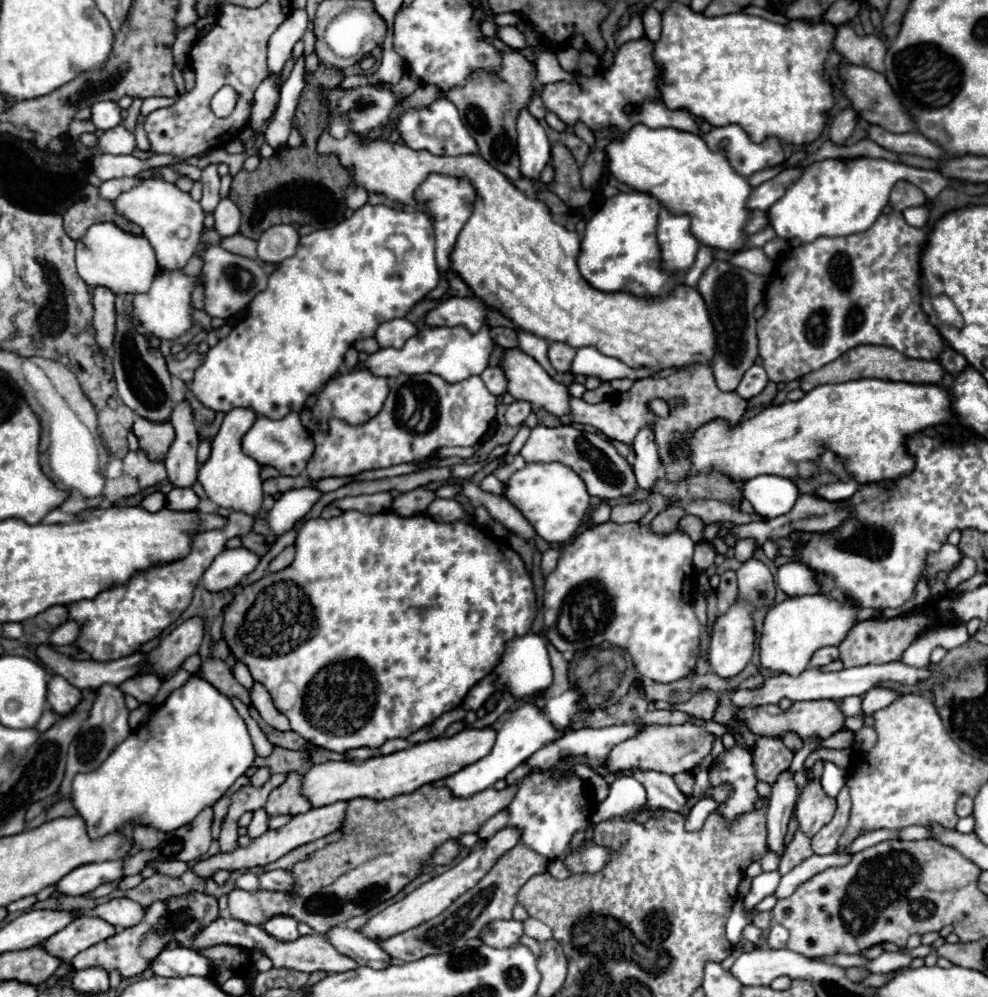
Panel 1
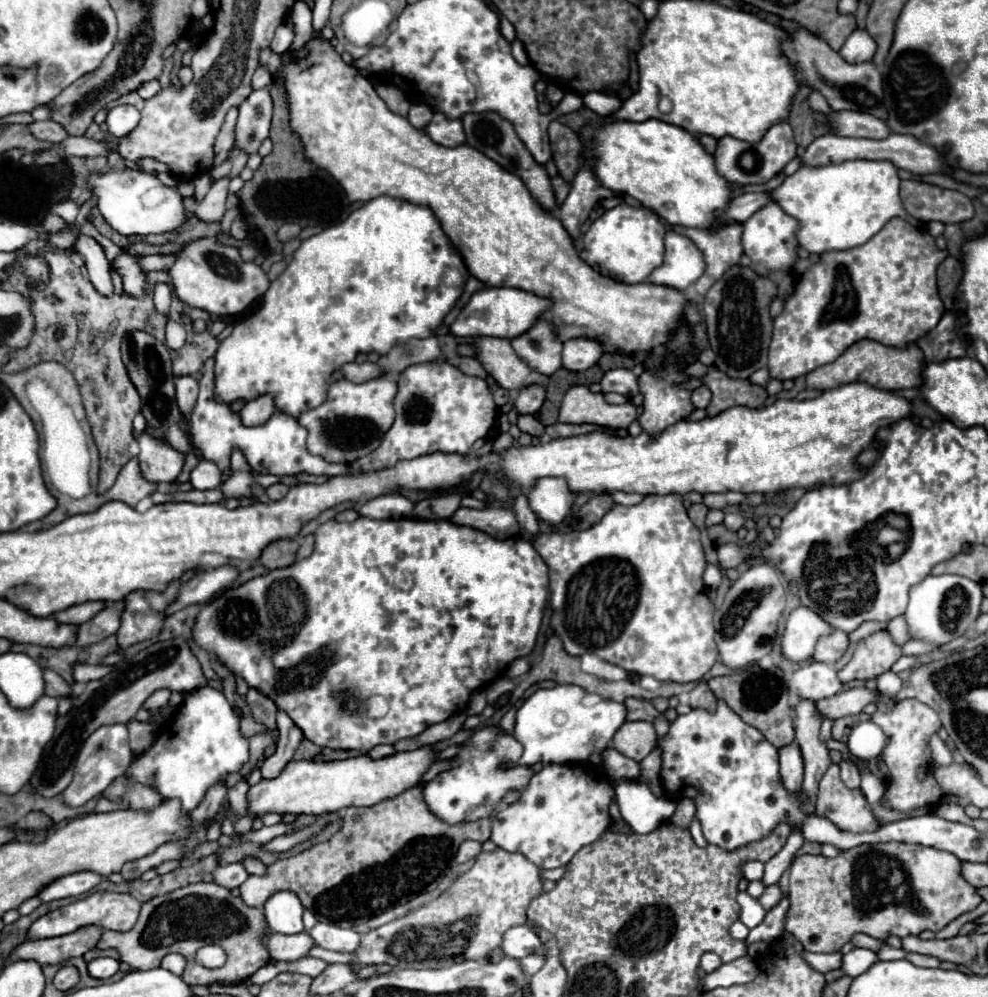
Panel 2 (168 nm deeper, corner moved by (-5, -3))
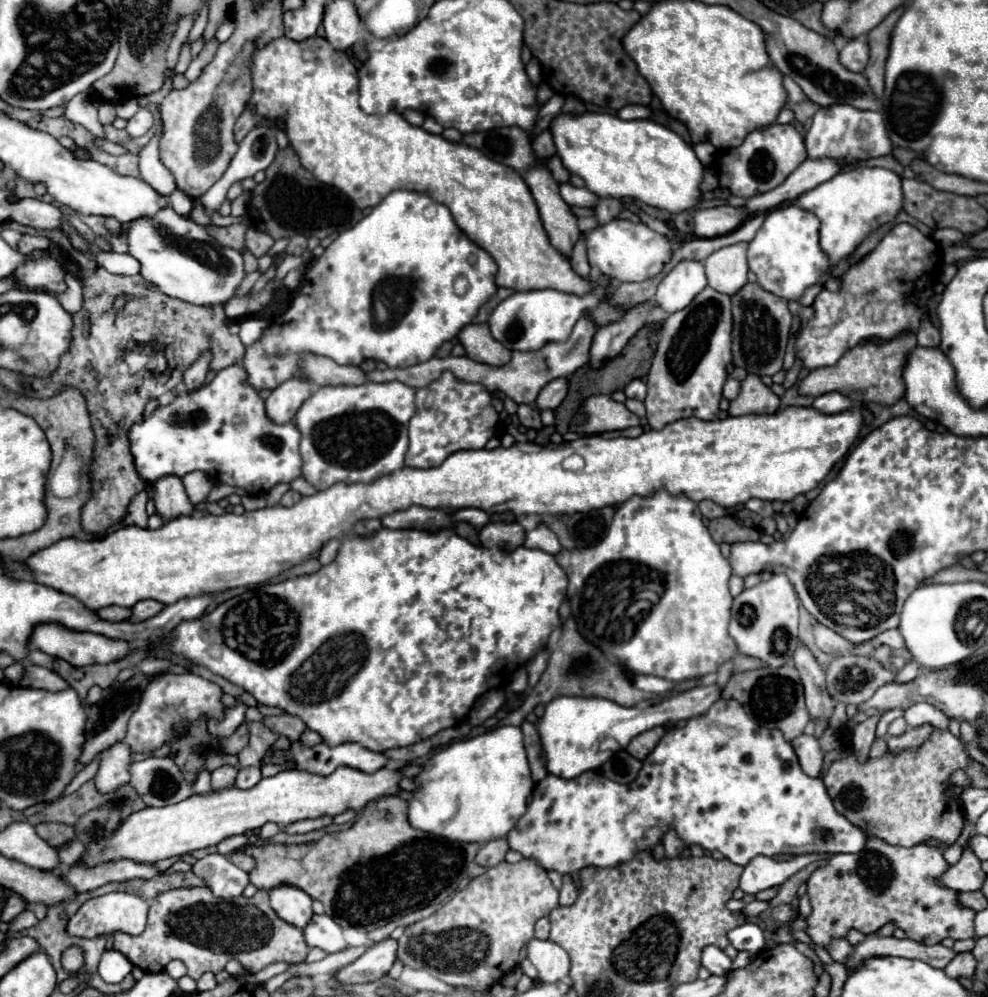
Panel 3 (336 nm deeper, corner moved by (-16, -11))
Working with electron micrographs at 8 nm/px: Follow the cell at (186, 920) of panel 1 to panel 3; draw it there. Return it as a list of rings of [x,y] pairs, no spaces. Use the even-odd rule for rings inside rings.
[[[208,887],[172,889],[168,893],[160,893],[160,897],[156,897],[150,905],[144,933],[136,937],[116,933],[114,949],[146,973],[160,973],[172,959],[180,959],[188,967],[188,977],[194,981],[198,981],[206,971],[216,975],[224,971],[224,967],[230,975],[243,976],[242,967],[250,973],[258,973],[278,961],[300,963],[308,953],[302,931],[276,917],[266,891],[256,891],[250,899],[242,895],[234,899],[220,899],[214,897]]]

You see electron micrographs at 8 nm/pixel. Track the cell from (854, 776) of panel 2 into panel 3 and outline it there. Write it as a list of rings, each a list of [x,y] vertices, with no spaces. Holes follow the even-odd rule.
[[[868,717],[866,721],[858,723],[856,731],[854,731],[854,737],[852,737],[852,747],[856,751],[856,759],[860,763],[866,761],[868,757],[868,751],[870,751],[870,745],[874,743],[876,739],[876,723],[878,723],[878,717]]]

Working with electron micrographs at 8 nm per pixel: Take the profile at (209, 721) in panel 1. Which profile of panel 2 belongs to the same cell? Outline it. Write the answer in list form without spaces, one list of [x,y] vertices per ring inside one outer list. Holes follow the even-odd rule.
[[[201,687],[195,693],[185,695],[183,705],[175,713],[175,717],[167,723],[165,731],[159,733],[153,747],[149,751],[145,751],[143,755],[137,755],[129,769],[131,769],[133,781],[153,785],[155,789],[159,789],[163,799],[171,799],[171,797],[181,799],[183,811],[189,813],[199,805],[199,801],[203,799],[205,791],[211,785],[215,785],[217,781],[225,781],[225,777],[229,773],[239,771],[247,761],[249,761],[249,743],[239,731],[239,719],[233,713],[233,707],[229,705],[229,701],[225,699],[225,695],[221,691],[217,691],[213,687]]]

